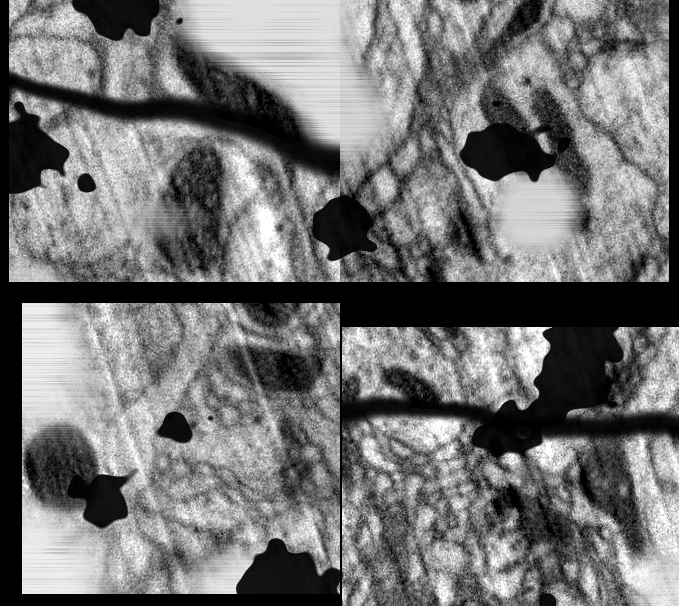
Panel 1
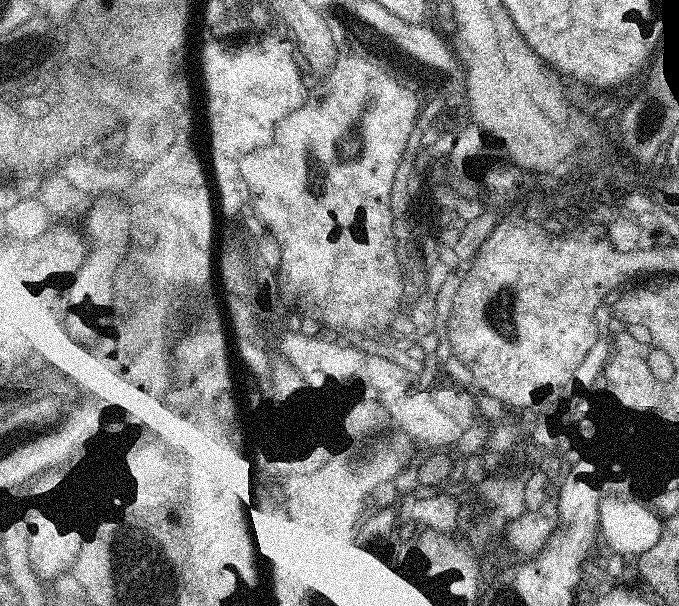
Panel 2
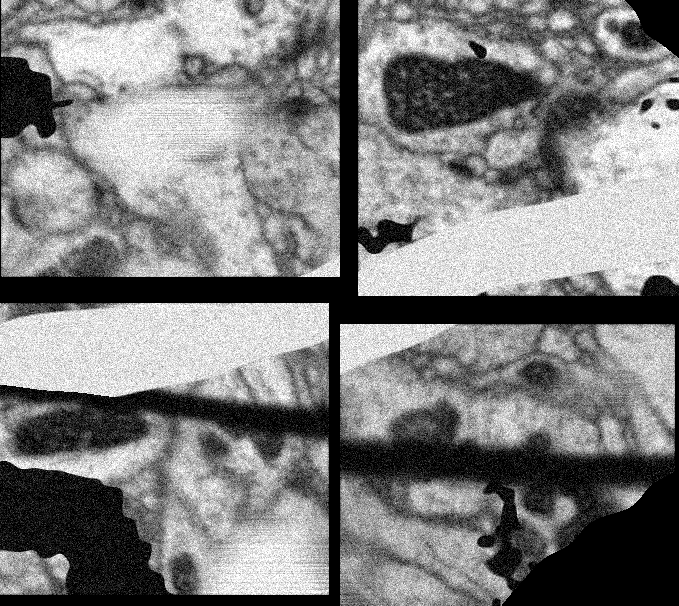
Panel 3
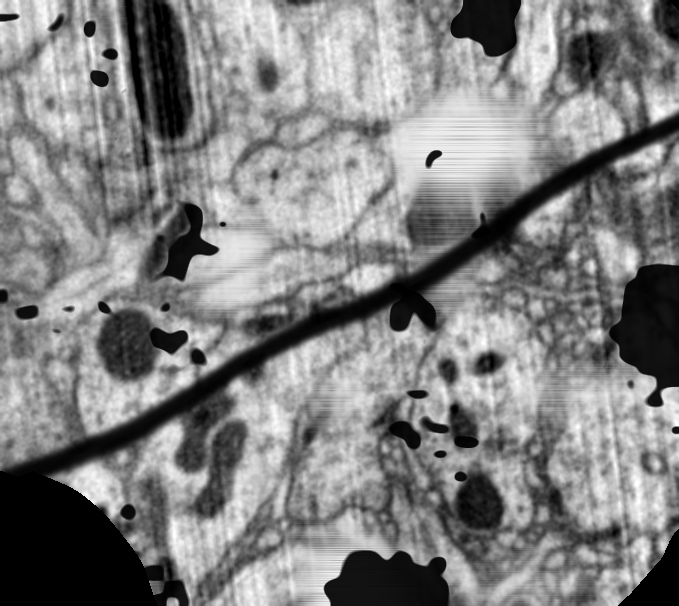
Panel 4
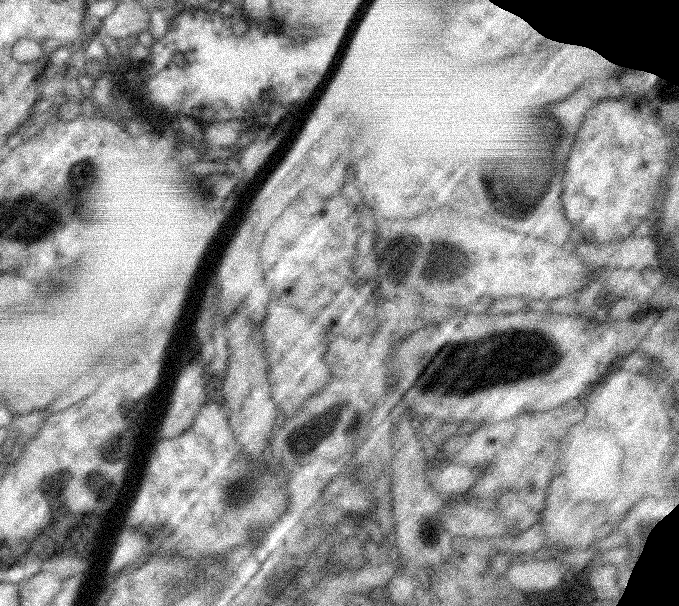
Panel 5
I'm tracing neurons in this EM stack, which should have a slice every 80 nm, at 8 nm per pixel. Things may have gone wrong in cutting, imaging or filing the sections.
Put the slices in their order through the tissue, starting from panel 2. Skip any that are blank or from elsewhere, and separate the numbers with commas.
2, 1, 4, 5, 3

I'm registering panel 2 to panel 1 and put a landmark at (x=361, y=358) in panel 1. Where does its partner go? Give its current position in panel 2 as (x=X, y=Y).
(x=544, y=264)

